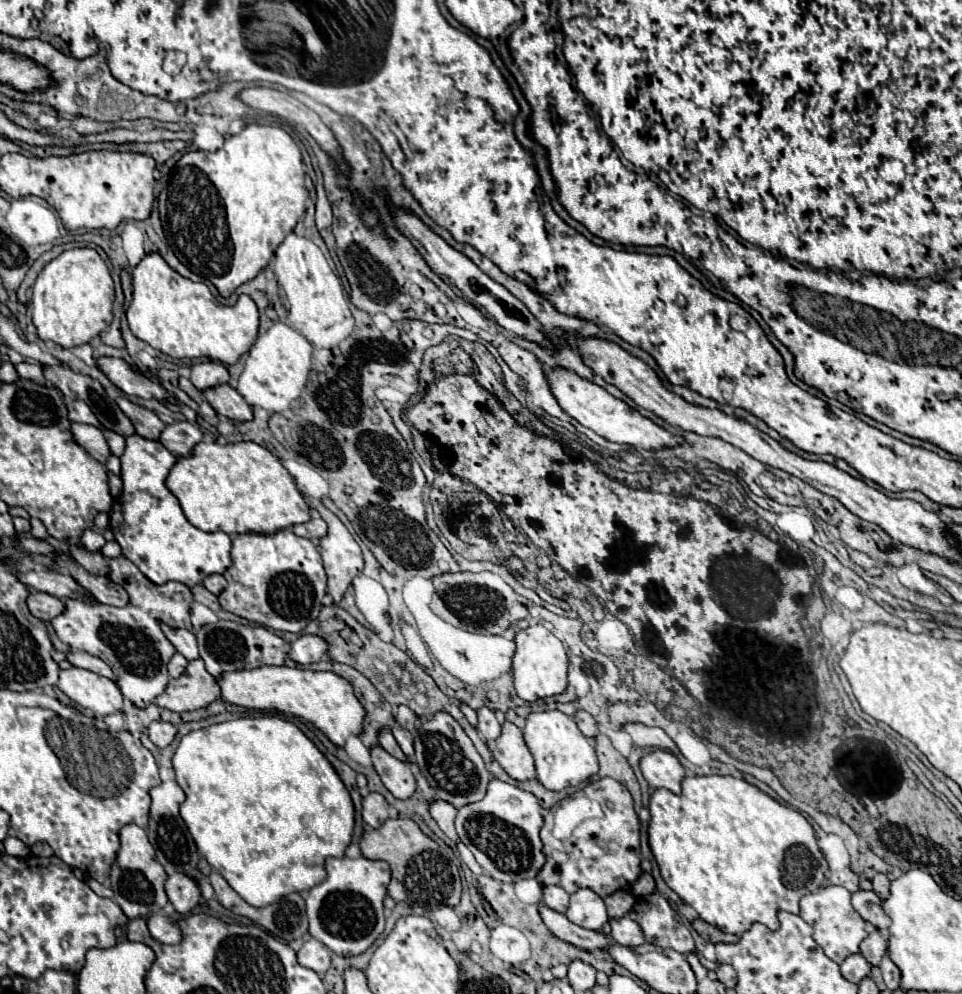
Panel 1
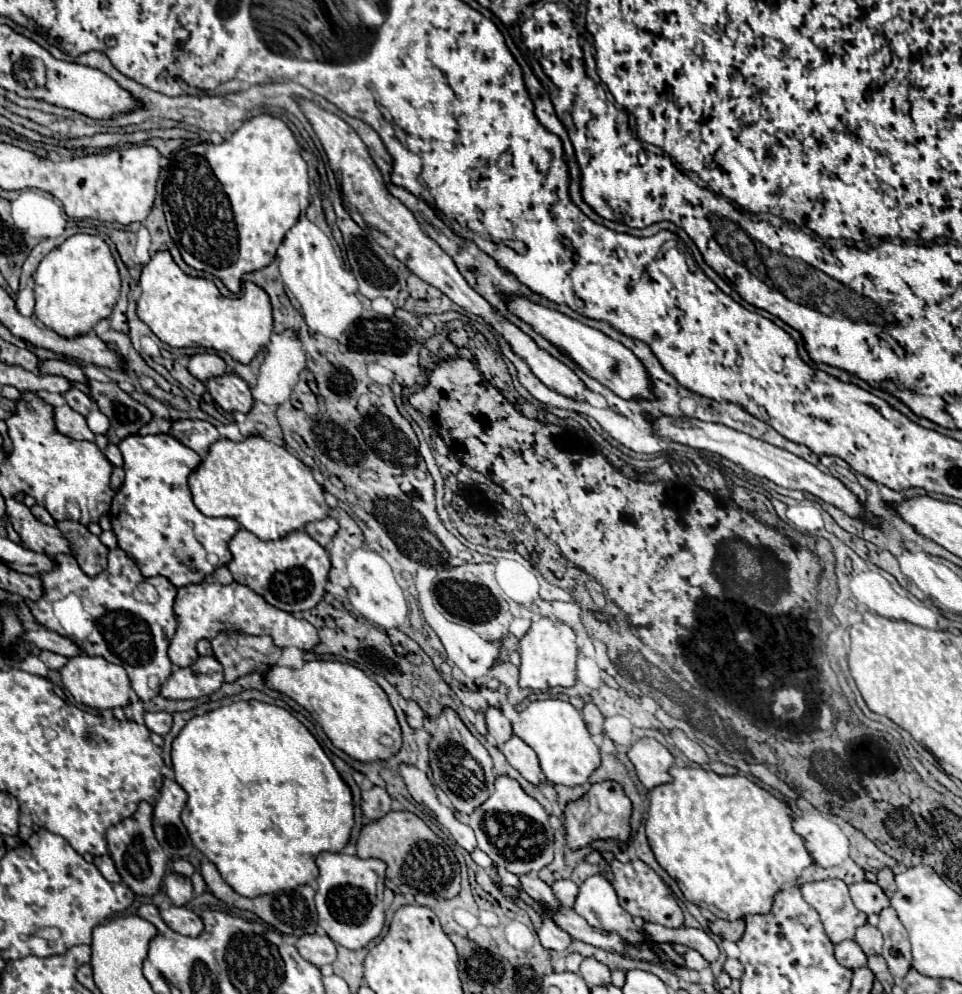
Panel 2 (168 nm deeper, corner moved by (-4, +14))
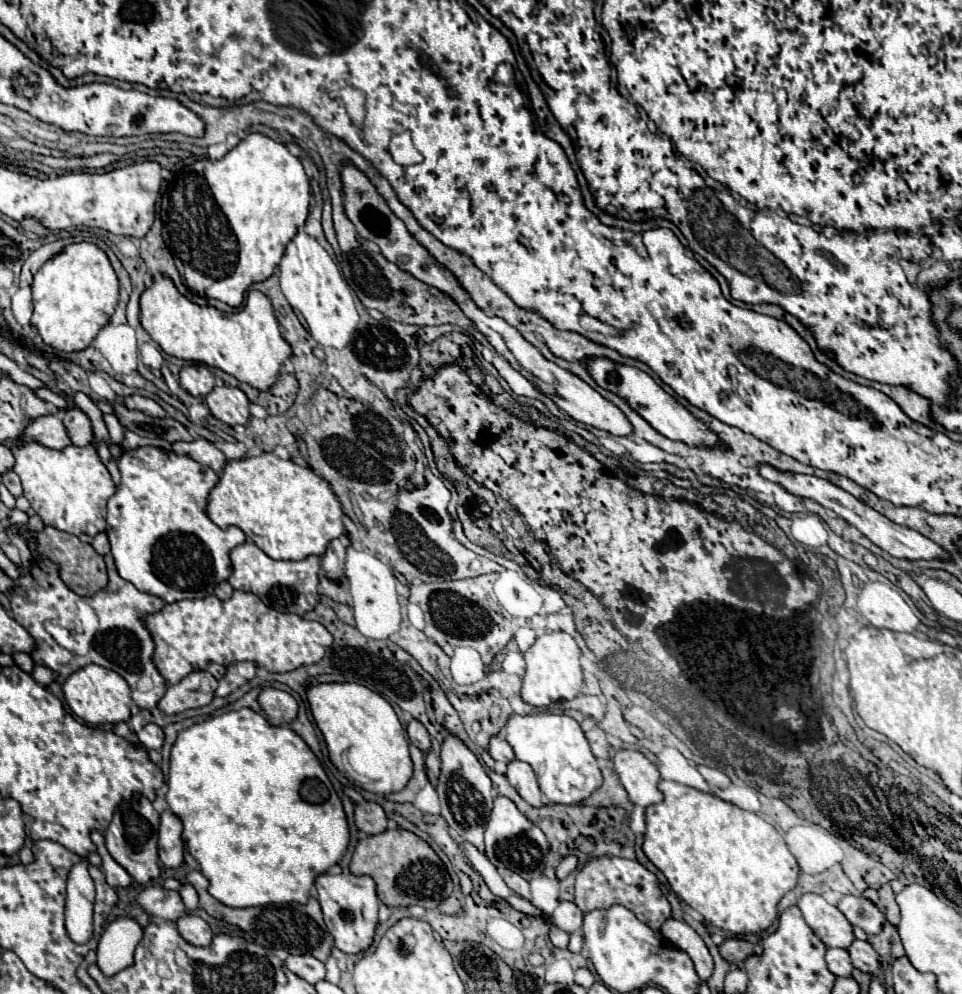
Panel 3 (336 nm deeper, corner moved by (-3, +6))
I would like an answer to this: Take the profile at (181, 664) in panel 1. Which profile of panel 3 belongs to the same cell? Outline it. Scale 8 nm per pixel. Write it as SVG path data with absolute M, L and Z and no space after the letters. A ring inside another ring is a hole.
M233 591L229 601L219 601L215 595L207 595L203 599L175 601L171 605L165 605L157 613L143 615L141 621L155 641L153 663L169 685L179 683L183 677L187 677L193 671L199 671L199 669L205 671L209 663L231 665L239 661L251 661L251 663L257 663L257 667L263 667L271 673L295 671L303 665L317 663L327 651L327 647L333 643L331 633L321 623L307 621L293 613L279 613L263 605L263 601L259 601L259 597L255 597L253 593L243 593L243 591Z

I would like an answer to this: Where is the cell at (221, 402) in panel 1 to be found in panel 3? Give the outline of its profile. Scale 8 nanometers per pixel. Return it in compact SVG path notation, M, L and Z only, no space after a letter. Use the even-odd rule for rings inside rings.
M215 387L205 397L211 413L227 425L245 425L249 421L249 399L237 387Z

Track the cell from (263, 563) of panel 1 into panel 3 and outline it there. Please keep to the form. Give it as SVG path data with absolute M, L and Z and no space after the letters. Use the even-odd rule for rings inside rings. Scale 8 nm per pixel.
M247 541L231 551L233 573L229 583L233 589L255 593L265 605L279 609L283 613L305 615L311 611L319 601L319 571L321 563L319 557L307 557L301 561L275 561L265 555L253 541Z

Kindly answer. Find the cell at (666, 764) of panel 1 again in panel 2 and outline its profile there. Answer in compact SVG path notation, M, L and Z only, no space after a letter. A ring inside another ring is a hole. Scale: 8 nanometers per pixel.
M638 739L632 745L628 757L634 763L638 779L644 783L646 789L672 781L672 775L668 773L668 769L674 765L676 759L656 739Z

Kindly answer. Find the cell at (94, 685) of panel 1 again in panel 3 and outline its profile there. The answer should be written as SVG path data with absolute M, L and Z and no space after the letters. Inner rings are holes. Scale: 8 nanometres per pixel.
M87 665L75 671L71 677L67 677L67 681L63 683L63 693L65 693L65 701L71 707L71 711L87 723L115 725L121 721L127 723L131 717L131 711L129 711L131 709L131 689L127 681L111 669L105 669L99 665Z

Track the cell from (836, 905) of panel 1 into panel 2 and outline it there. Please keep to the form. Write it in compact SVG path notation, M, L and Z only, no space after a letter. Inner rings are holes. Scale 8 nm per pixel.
M842 879L804 883L800 891L804 901L818 911L826 935L834 945L844 939L854 939L856 929L868 921L868 915L854 907L848 885Z

